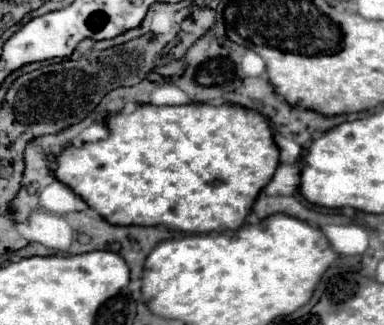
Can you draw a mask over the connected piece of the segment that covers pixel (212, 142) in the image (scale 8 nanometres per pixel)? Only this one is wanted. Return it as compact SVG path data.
M139 104L131 114L107 116L109 136L105 140L65 146L55 156L53 176L69 186L103 220L113 226L167 226L183 232L237 230L251 212L261 188L273 178L279 164L279 148L271 138L271 124L265 116L243 106L153 106Z

